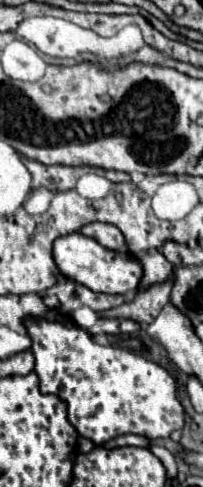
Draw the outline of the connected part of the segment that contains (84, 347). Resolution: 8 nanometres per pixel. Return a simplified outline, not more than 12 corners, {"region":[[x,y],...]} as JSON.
{"region":[[31,321],[41,391],[81,437],[185,427],[161,365]]}

